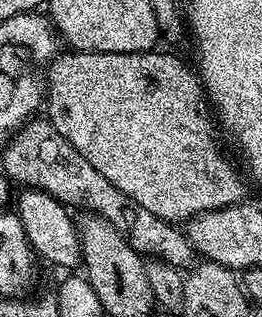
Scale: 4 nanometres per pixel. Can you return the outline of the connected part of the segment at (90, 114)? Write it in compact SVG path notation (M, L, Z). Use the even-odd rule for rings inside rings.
M60 51L45 69L46 119L101 178L109 178L121 194L133 198L157 218L190 222L202 212L244 203L243 180L219 145L221 132L213 119L202 79L181 57L159 51Z

